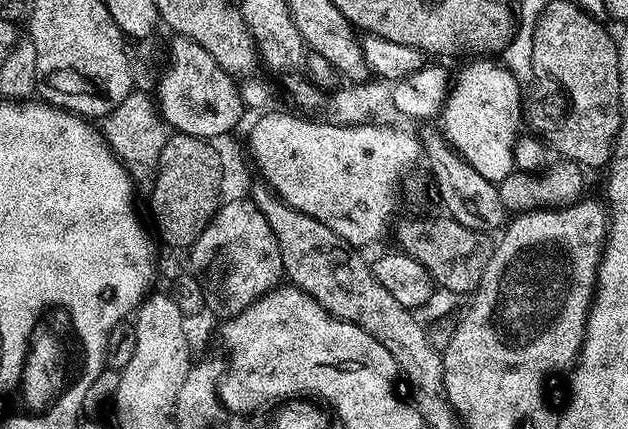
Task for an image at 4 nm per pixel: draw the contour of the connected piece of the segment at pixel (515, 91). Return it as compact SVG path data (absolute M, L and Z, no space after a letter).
M488 58L481 60L484 60L481 64L469 66L464 88L451 89L442 109L442 131L461 160L474 166L482 178L499 182L514 171L514 150L520 124L522 128L522 84L507 67L491 64Z

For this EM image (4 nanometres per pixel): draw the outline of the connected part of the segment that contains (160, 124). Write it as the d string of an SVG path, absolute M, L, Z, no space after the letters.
M134 90L114 110L103 117L102 131L104 140L112 147L113 154L121 160L129 176L137 185L150 186L156 180L158 158L162 158L162 146L166 146L170 129L164 123L157 101L146 93Z

